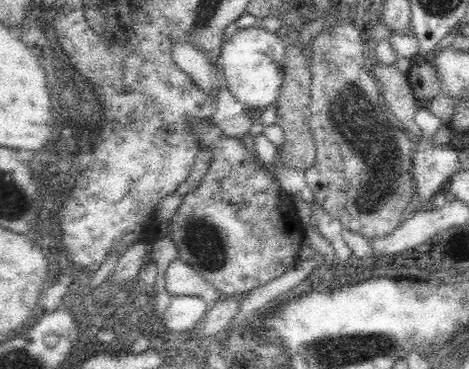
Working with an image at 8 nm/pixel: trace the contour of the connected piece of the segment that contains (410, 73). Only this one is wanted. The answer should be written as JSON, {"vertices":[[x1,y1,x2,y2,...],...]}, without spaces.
{"vertices":[[420,52,411,58,406,76,413,98,421,103,420,108,423,111,434,98,442,95,440,77,438,77,433,61]]}

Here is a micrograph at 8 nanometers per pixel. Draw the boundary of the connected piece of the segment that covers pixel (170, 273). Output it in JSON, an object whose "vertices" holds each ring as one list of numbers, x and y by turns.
{"vertices":[[179,257,171,260,165,273,165,292,171,297,202,297,209,282]]}

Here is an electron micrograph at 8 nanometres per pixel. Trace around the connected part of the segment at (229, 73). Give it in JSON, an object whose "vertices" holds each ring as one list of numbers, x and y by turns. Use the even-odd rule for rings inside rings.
{"vertices":[[259,25,242,28,227,41,222,54,222,73,228,90,238,101,253,106,269,107,280,96,280,86,284,80,284,52,286,39,281,39,274,31]]}

